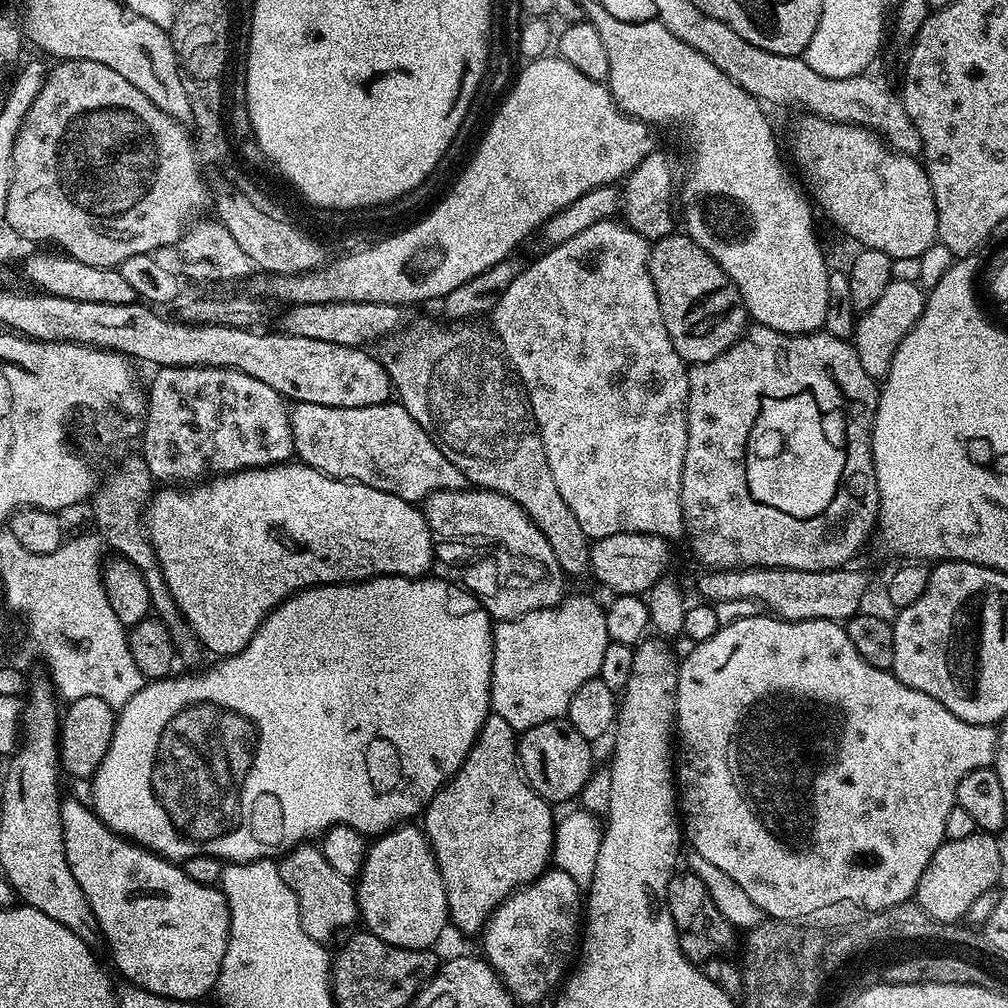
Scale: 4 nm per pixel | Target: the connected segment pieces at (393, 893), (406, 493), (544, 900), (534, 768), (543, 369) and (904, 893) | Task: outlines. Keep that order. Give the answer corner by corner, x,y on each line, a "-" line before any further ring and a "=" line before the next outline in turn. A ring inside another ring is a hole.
404,822
390,829
369,843
368,853
364,859
364,865
358,879
355,881
356,906
359,919
364,920
363,927
372,932
382,942
393,944
396,948
419,948
428,950
432,943
439,938
450,924
448,914
448,899
442,882
442,874
436,865
436,859
432,853
432,847
428,844
428,838
415,823
=
398,402
357,408
293,403
290,413
293,450
299,463
309,464
323,476
374,486
374,490
413,502
422,502
435,492
465,487
462,470
438,450
430,434
=
547,869
543,875
504,899
488,917
482,930
483,955
502,977
517,1003
534,1004
559,985
567,969
568,958
575,953
582,922
582,890
565,871
=
567,719
551,720
542,722
542,726
534,726
530,730
519,733
518,736
518,767
525,780
543,800
557,802
556,800
574,801
581,795
584,787
594,773
592,766
593,745
574,726
568,723
=
615,219
598,222
594,226
590,226
590,230
582,230
582,234
574,234
574,238
570,238
570,242
562,242
549,247
545,256
538,257
529,268
527,265
517,274
514,282
510,282
510,286
506,286
506,290
500,296
500,301
496,303
496,309
490,313
491,327
494,329
496,337
502,342
504,353
508,355
508,363
511,364
516,379
520,381
524,391
528,393
528,404
532,407
532,416
536,420
536,430
540,433
542,446
546,450
546,462
550,466
550,474
554,474
554,486
558,486
558,494
562,494
562,502
566,502
566,506
570,506
574,518
578,518
578,526
582,526
582,530
592,540
601,540
610,534
622,534
623,532
641,532
647,536
660,536
669,542
675,542
676,539
681,539
684,536
684,515
682,514
680,491
682,490
682,462
686,458
686,450
688,449
688,368
680,359
678,350
674,350
674,342
670,342
670,334
666,334
666,322
662,322
662,310
658,306
658,294
654,290
654,282
650,278
650,270
648,269
649,247
649,241
623,222
617,222
=
753,614
748,617
739,617
729,624
721,624
720,628
710,638
701,640
691,645
688,657
679,661
680,673
678,674
678,686
676,687
676,726
675,735
678,737
678,755
674,760
674,779
678,789
678,811
682,817
682,832
692,845
691,851
702,854
706,862
718,866
718,870
723,870
742,886
742,891
746,893
746,898
754,902
763,910
765,917
776,920
799,920
815,915
831,904
853,904
856,908
865,908
868,912
880,912
883,908
893,908
899,904
906,904
915,897
916,887
934,854
939,850
940,845
945,841
944,831
946,830
946,818
950,815
950,810
956,806
956,787
958,782
970,770
993,767
996,758
996,734
997,729
987,724
971,724
962,722
942,702
930,698
930,694
922,694
910,686
903,684
897,676
893,676
887,668
870,666
858,650
854,650
854,642
850,642
847,627
843,623
835,620
781,620
779,616
771,614
-
863,856
872,856
873,864
852,864
855,860
860,860

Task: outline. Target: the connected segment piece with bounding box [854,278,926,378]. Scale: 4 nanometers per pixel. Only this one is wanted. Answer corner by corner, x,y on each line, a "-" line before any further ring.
894,278
890,286
886,286
882,298
878,298
878,302
870,306
870,310
859,313
854,333
854,347
858,354
858,362
862,362
862,370
866,370
868,376
873,378
887,376
896,347
918,322
925,299
925,289
921,288
917,281

